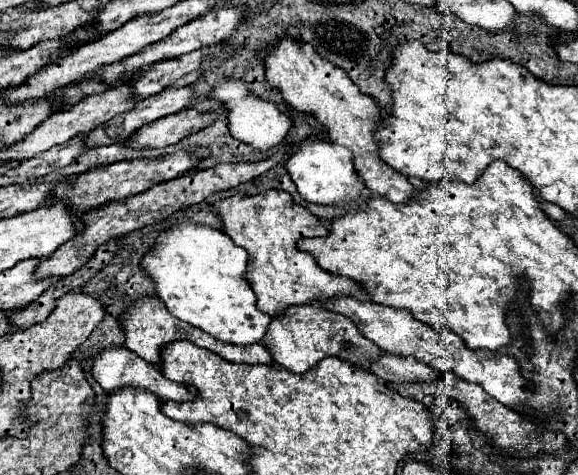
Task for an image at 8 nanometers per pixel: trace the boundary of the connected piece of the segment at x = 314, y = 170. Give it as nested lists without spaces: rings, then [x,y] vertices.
[[[311,137],[301,143],[301,147],[287,159],[285,171],[297,185],[299,195],[305,201],[319,203],[319,205],[347,205],[355,197],[359,197],[361,189],[365,187],[363,181],[355,175],[353,167],[353,153],[347,147],[339,147],[331,141],[323,141],[317,137]]]

